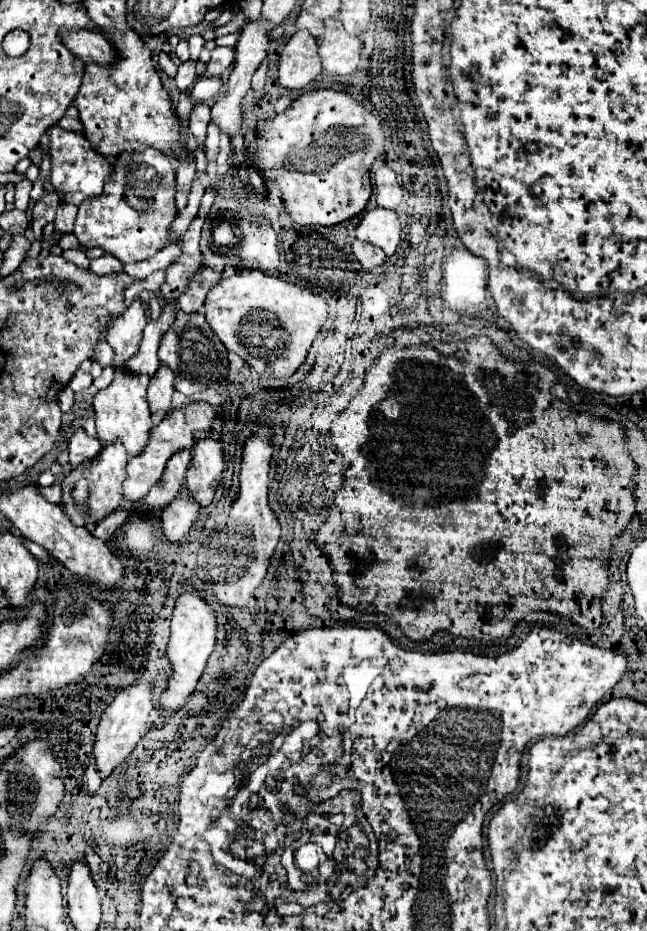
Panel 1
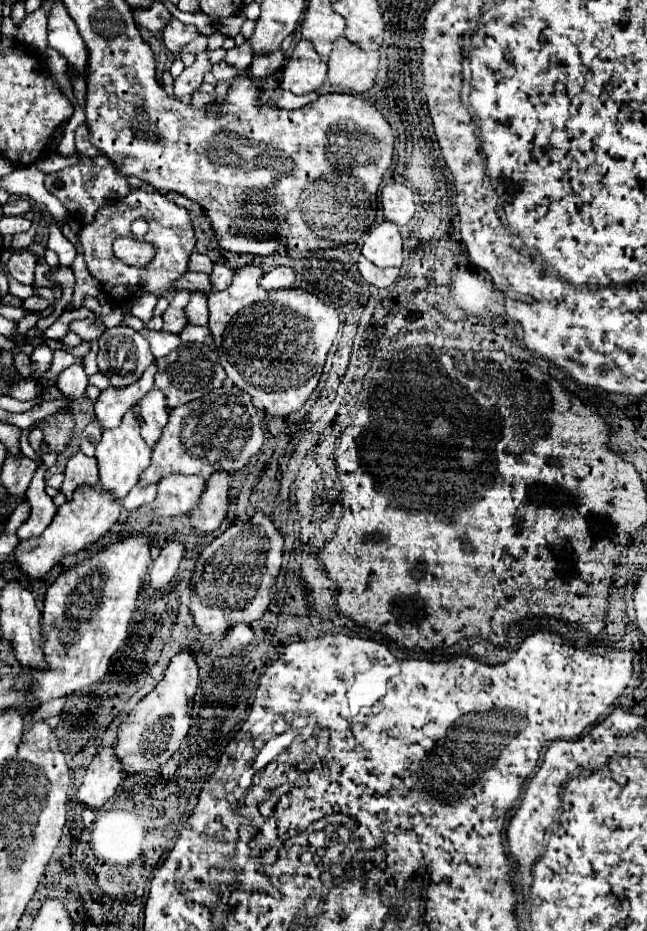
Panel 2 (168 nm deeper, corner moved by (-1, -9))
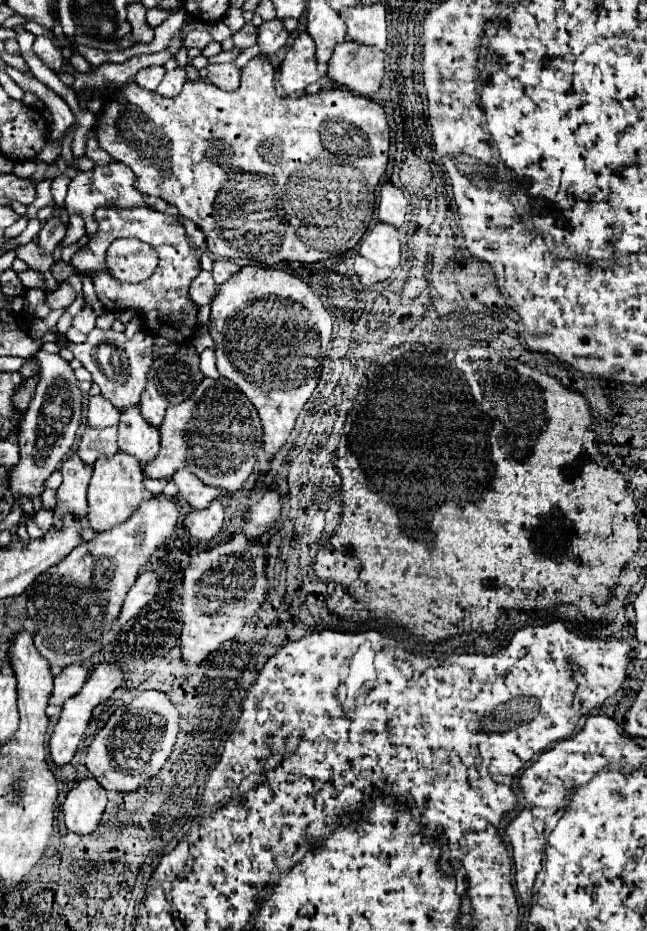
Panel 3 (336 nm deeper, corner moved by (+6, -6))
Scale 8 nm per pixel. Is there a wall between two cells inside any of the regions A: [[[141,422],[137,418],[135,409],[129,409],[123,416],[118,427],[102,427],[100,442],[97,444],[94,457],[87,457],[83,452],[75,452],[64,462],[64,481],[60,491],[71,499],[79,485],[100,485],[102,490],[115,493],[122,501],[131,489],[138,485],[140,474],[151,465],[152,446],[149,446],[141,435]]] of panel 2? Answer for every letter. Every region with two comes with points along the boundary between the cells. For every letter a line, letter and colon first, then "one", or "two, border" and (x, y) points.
A: two, border (94, 456), (97, 462), (99, 483)

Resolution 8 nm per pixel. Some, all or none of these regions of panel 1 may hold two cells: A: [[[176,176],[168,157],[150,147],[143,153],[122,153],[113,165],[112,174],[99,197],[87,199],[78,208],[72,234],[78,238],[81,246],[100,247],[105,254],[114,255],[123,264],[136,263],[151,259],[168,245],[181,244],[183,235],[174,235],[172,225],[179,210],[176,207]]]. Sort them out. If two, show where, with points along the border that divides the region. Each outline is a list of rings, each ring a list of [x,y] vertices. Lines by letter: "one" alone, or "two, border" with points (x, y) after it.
A: one

